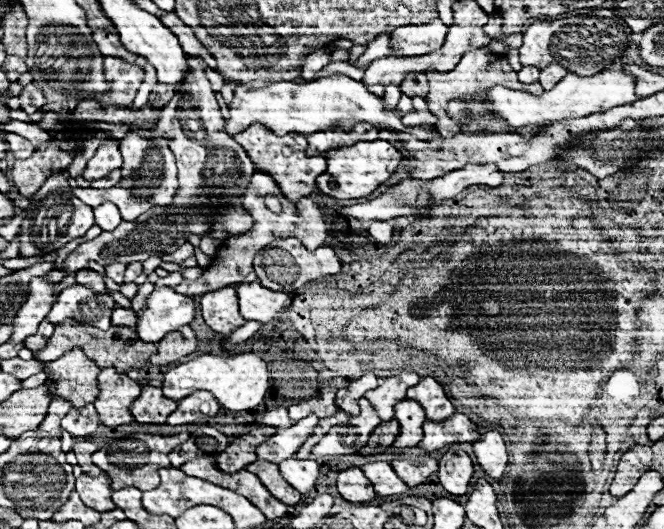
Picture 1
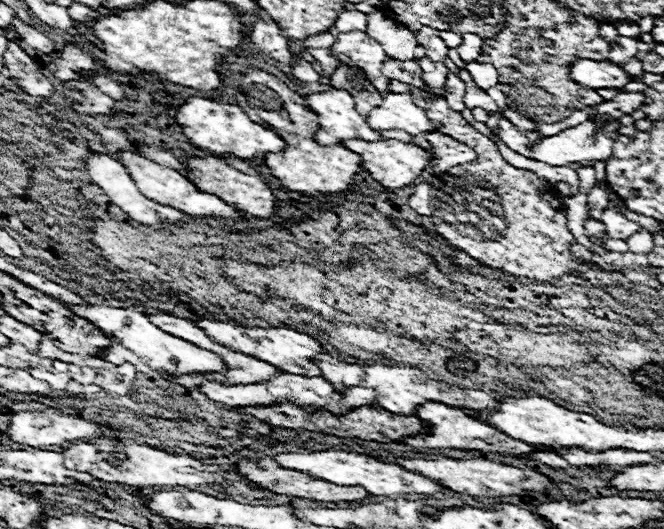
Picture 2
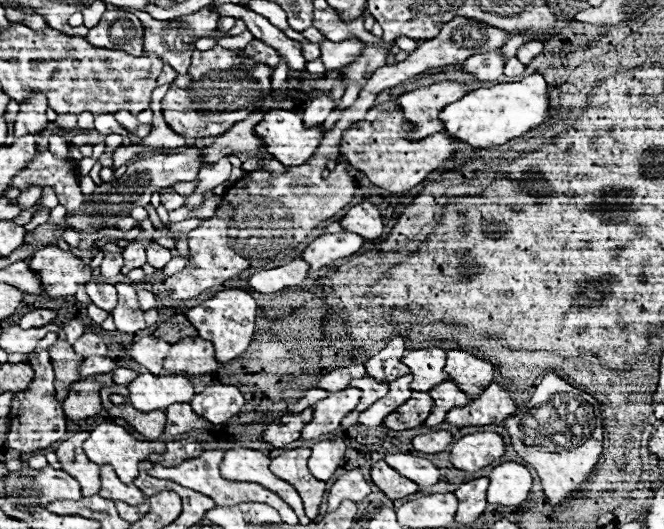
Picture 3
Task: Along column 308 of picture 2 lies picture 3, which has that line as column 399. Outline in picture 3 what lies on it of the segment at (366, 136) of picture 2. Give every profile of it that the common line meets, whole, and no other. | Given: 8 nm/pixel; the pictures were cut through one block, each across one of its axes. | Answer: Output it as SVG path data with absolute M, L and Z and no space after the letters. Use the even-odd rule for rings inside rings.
M438 82L432 86L424 86L396 98L398 106L404 112L404 118L414 124L414 136L406 136L408 140L422 140L434 132L442 132L442 122L436 118L442 108L460 100L466 94L466 84L456 82Z

